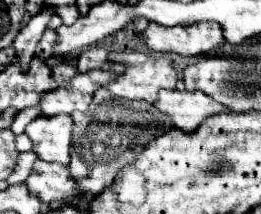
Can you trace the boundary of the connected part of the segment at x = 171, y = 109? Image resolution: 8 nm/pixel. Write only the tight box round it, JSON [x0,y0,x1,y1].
[154,90,230,132]

